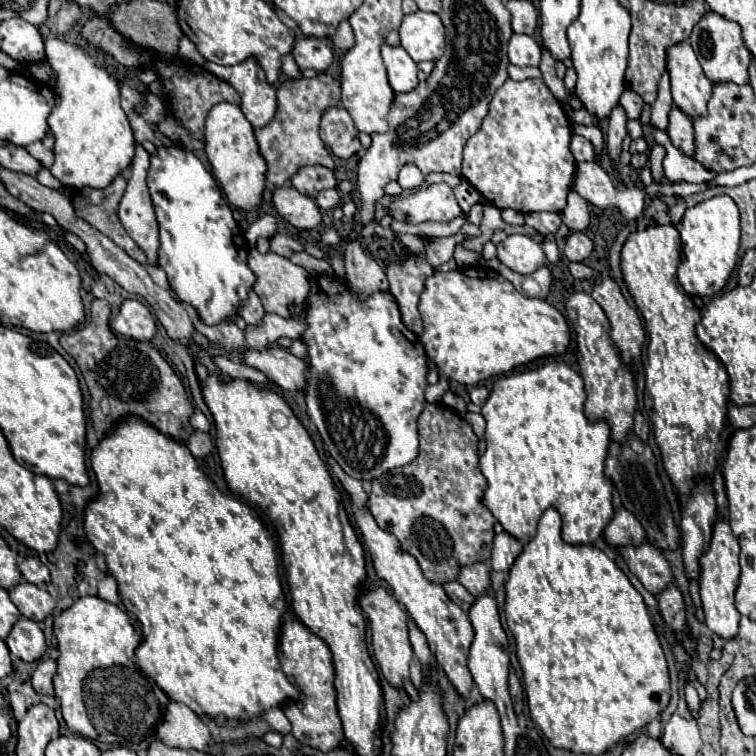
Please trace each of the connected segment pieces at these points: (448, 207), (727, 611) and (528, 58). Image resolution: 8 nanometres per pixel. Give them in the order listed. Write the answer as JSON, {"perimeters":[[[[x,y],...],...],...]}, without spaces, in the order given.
{"perimeters":[[[[429,184],[411,194],[401,194],[389,204],[389,214],[407,224],[451,222],[461,216],[461,208],[449,184]]],[[[717,518],[713,526],[713,536],[709,542],[709,550],[699,558],[699,588],[701,588],[701,602],[705,610],[705,624],[719,634],[721,638],[737,636],[739,626],[739,612],[735,608],[735,588],[739,582],[739,542],[731,532],[727,518]]],[[[513,34],[509,40],[509,62],[515,66],[539,66],[541,46],[527,34]]]]}

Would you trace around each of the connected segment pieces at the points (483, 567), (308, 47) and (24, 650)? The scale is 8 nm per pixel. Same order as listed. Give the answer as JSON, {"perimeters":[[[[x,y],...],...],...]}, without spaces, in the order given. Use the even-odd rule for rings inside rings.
{"perimeters":[[[[477,562],[473,566],[463,566],[457,582],[465,586],[473,596],[483,596],[491,590],[491,578],[493,570],[489,568],[489,564]]],[[[301,38],[301,40],[297,40],[291,54],[293,54],[293,58],[295,58],[295,62],[301,70],[313,68],[317,72],[323,72],[333,62],[331,46],[325,40],[319,40],[319,38]]],[[[23,616],[13,626],[9,638],[15,642],[15,654],[25,662],[39,660],[47,650],[45,636],[43,636],[41,628],[37,626],[37,622],[23,618]]]]}

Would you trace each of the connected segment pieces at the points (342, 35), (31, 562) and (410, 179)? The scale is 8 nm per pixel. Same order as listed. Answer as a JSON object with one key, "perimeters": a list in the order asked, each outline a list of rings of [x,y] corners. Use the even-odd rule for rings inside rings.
{"perimeters":[[[[343,20],[335,32],[335,36],[331,38],[335,46],[339,46],[341,50],[349,50],[353,44],[355,44],[355,34],[353,34],[353,28],[349,24],[349,20]]],[[[25,558],[19,564],[19,570],[27,582],[33,582],[41,588],[45,588],[49,584],[49,570],[39,558]]],[[[405,164],[399,172],[399,180],[403,190],[415,190],[415,188],[421,188],[423,182],[425,182],[425,176],[421,174],[421,170],[413,164]]]]}

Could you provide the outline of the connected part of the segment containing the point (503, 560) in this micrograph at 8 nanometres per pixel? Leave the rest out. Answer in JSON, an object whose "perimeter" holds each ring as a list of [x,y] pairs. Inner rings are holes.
{"perimeter":[[[507,532],[497,534],[495,542],[493,542],[491,568],[495,572],[509,572],[511,564],[515,562],[515,558],[519,556],[521,550],[523,550],[523,544],[519,540],[515,540],[513,536],[509,536]]]}

